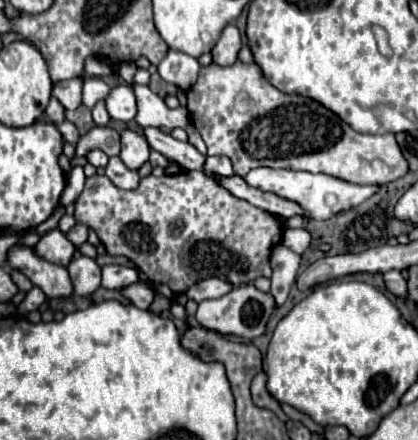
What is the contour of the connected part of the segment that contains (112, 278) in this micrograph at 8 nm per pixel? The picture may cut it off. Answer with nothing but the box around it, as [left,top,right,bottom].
[101,264,142,290]

